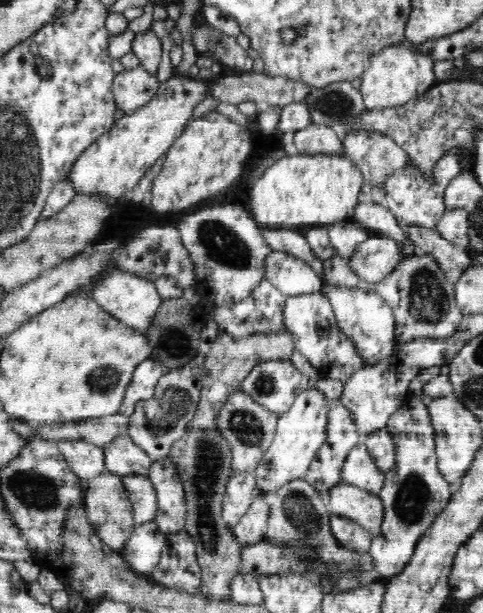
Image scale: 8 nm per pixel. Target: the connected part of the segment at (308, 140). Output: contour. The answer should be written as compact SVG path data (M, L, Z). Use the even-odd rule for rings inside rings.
M327 125L305 126L294 134L294 144L300 154L344 154L339 129Z

